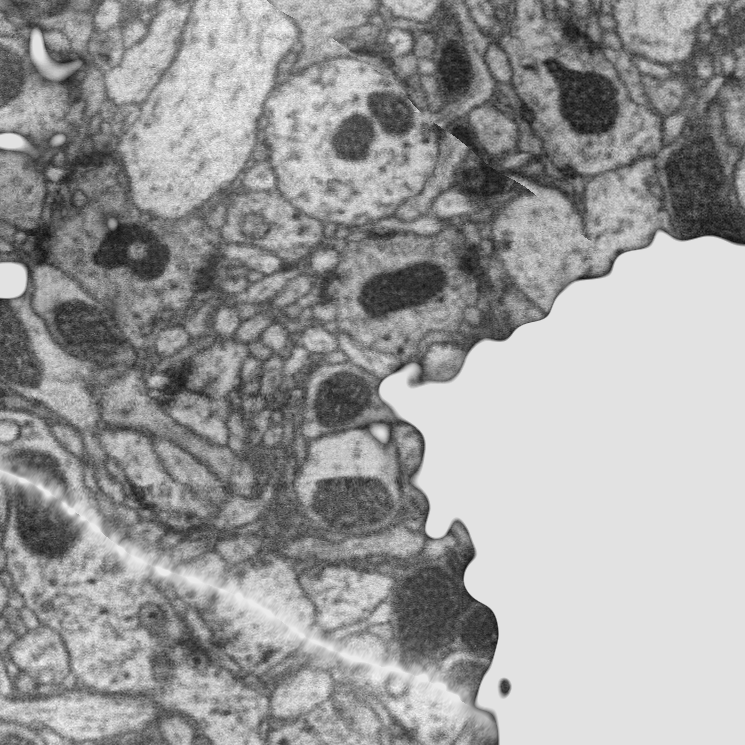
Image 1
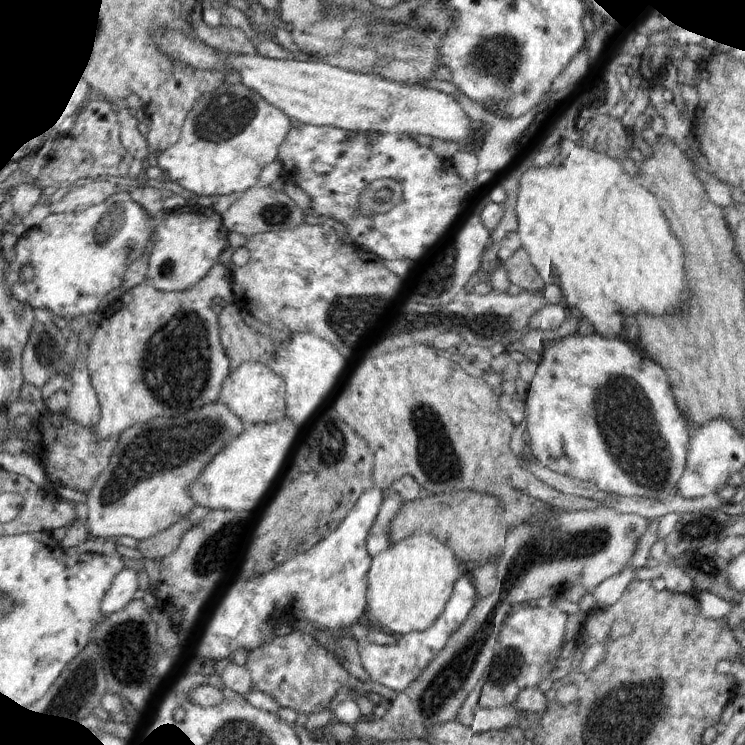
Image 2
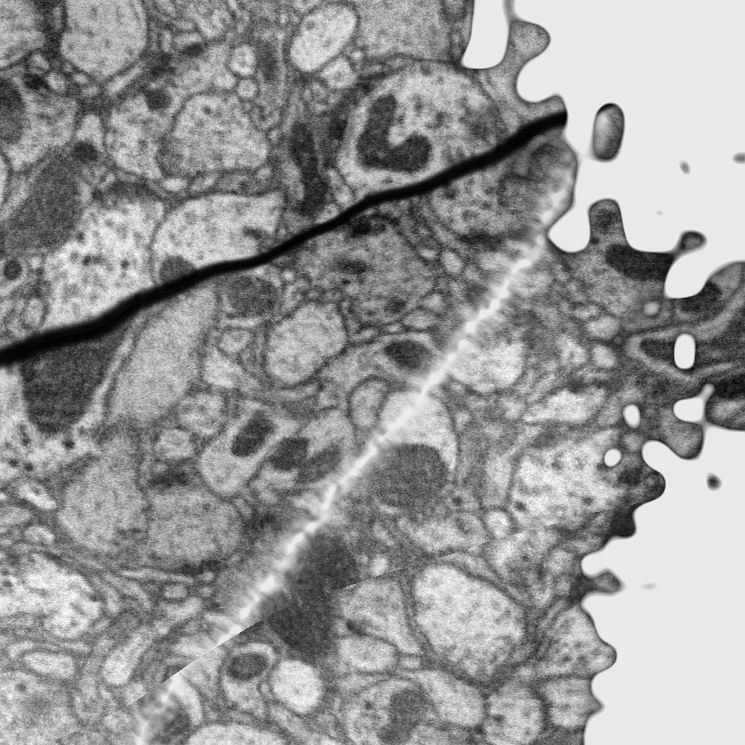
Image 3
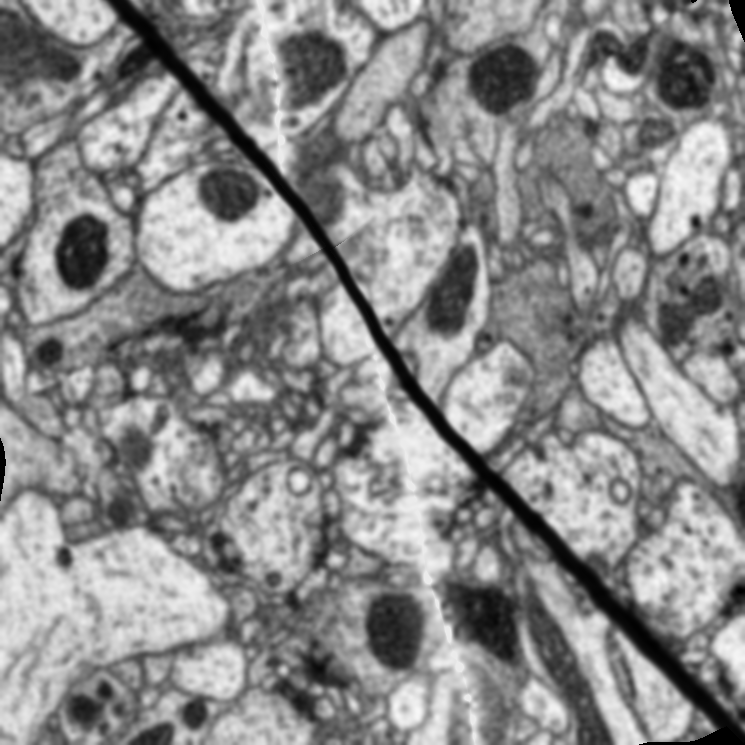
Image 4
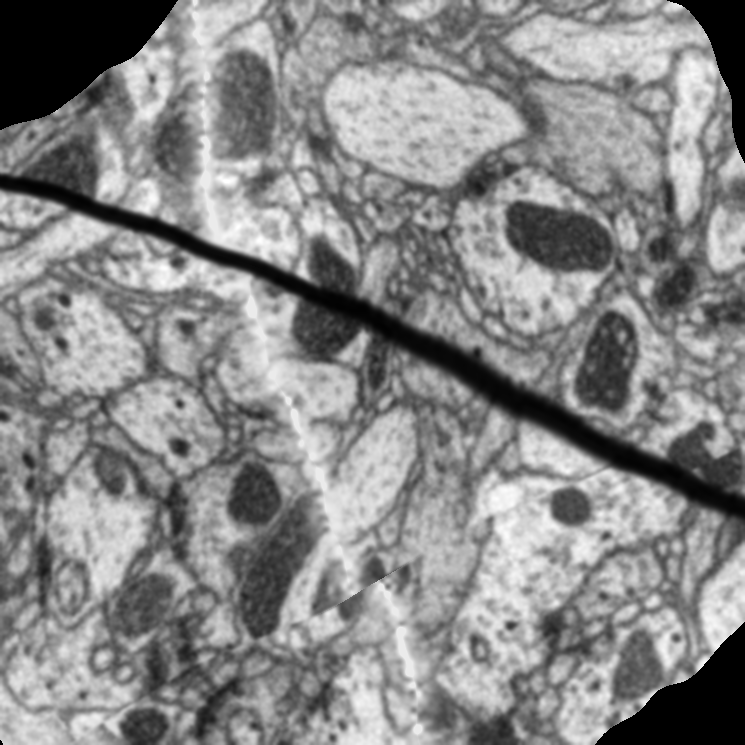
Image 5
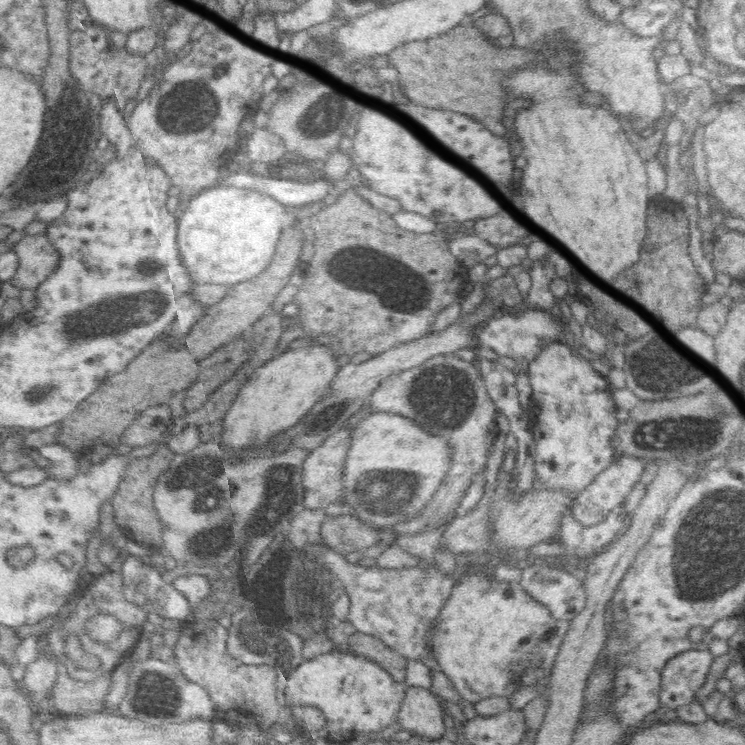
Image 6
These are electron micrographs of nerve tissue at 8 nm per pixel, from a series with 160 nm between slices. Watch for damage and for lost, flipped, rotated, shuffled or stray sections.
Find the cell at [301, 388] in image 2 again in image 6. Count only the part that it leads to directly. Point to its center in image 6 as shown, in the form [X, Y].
[394, 472]

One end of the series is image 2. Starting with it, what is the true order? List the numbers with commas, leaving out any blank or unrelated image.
2, 5, 6, 1, 3, 4

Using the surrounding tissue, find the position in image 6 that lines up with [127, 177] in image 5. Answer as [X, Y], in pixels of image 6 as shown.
[695, 484]

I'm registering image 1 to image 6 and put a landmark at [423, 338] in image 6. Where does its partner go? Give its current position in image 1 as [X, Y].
[362, 350]

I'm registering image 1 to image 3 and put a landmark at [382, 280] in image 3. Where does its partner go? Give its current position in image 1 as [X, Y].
[374, 302]

